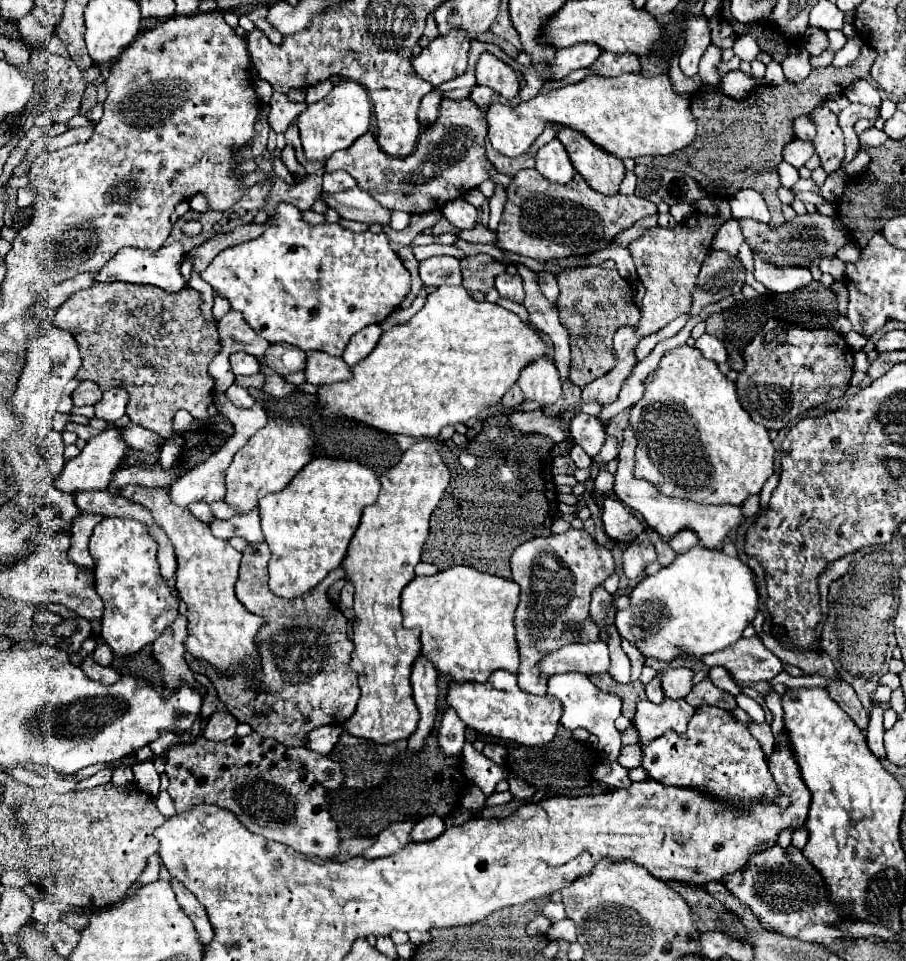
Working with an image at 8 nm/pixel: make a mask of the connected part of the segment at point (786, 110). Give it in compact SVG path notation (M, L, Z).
M868 44L862 46L860 56L846 68L820 68L812 70L802 82L784 82L782 86L760 86L754 88L744 100L728 98L720 92L698 90L692 94L692 114L698 124L694 142L674 154L658 158L638 158L636 164L658 166L666 170L682 172L702 186L712 198L734 196L742 188L758 190L768 205L770 228L780 228L786 220L782 216L782 202L778 200L778 172L776 166L782 162L782 148L794 140L792 122L798 116L810 114L818 104L826 102L828 94L844 92L854 80L866 78L876 60L876 50Z

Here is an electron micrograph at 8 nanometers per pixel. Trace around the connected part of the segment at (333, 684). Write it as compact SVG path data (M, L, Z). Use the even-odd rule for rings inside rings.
M264 542L248 544L248 548L242 552L240 576L236 582L238 600L250 612L266 620L256 636L264 664L260 684L266 688L266 692L252 692L246 676L220 676L214 668L200 660L194 660L190 668L206 674L214 682L216 692L226 704L228 712L240 722L250 724L254 732L262 734L264 738L274 738L284 746L304 746L304 734L308 730L348 720L360 698L358 674L350 668L354 644L346 632L348 620L334 604L330 604L326 596L328 588L336 580L346 578L346 570L342 566L336 568L322 580L322 584L298 598L280 598L268 588L268 558L270 550Z

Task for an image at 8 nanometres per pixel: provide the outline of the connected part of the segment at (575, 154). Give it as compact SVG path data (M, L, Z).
M568 126L560 128L558 140L566 146L566 152L576 168L602 194L616 194L626 174L622 160L610 152L604 152L598 144L588 140L582 132Z

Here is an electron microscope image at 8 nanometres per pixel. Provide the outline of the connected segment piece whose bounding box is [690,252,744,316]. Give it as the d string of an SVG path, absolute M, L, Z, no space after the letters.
M710 252L702 264L702 270L696 280L696 290L694 290L694 304L692 304L692 316L698 314L706 304L722 300L734 292L740 292L744 284L744 266L738 256L728 256L726 252Z

